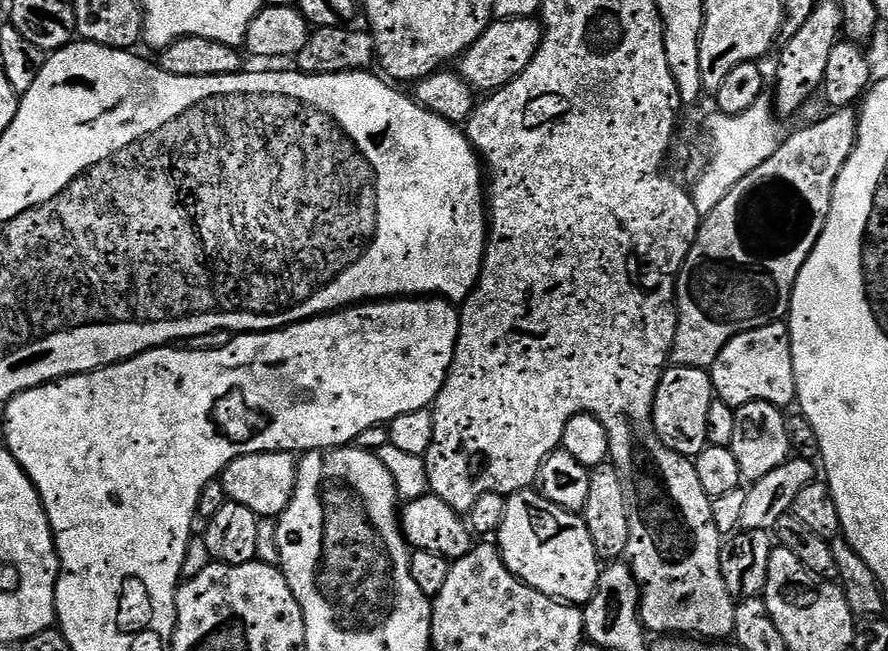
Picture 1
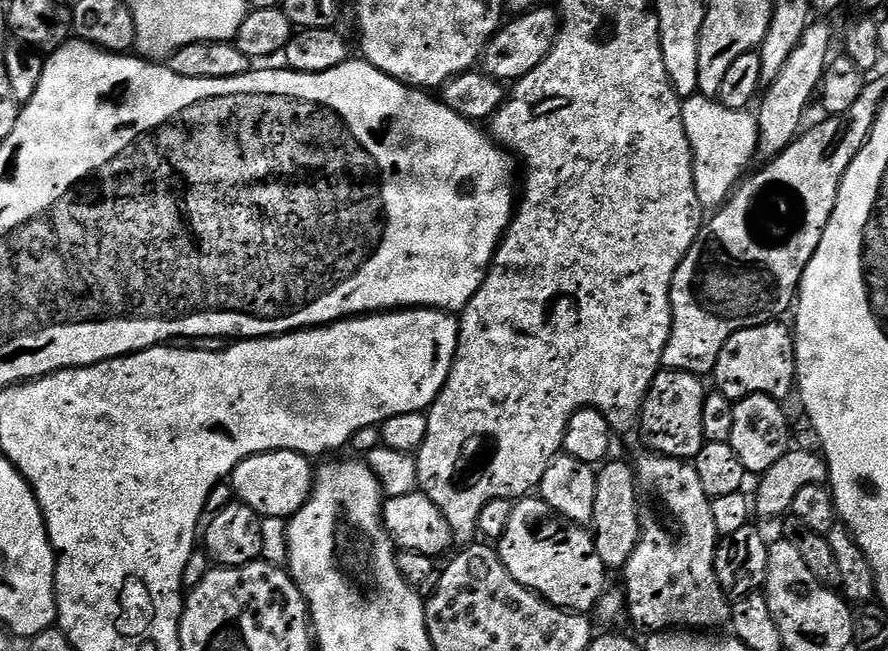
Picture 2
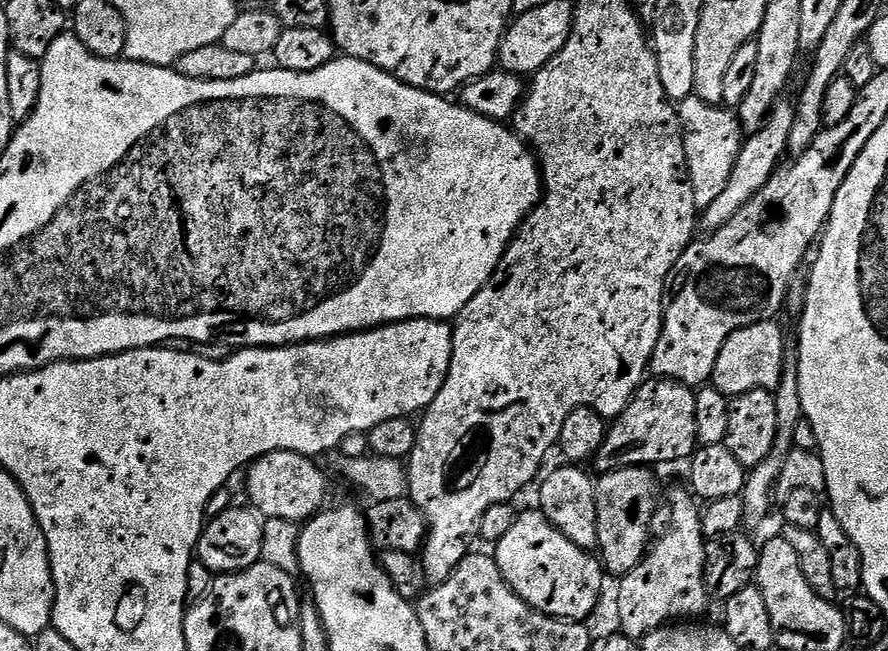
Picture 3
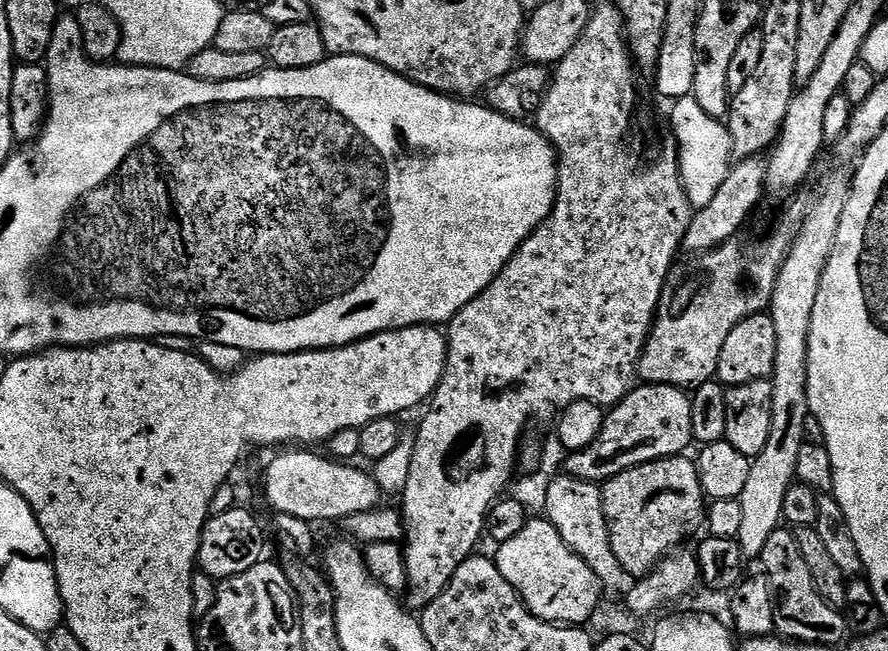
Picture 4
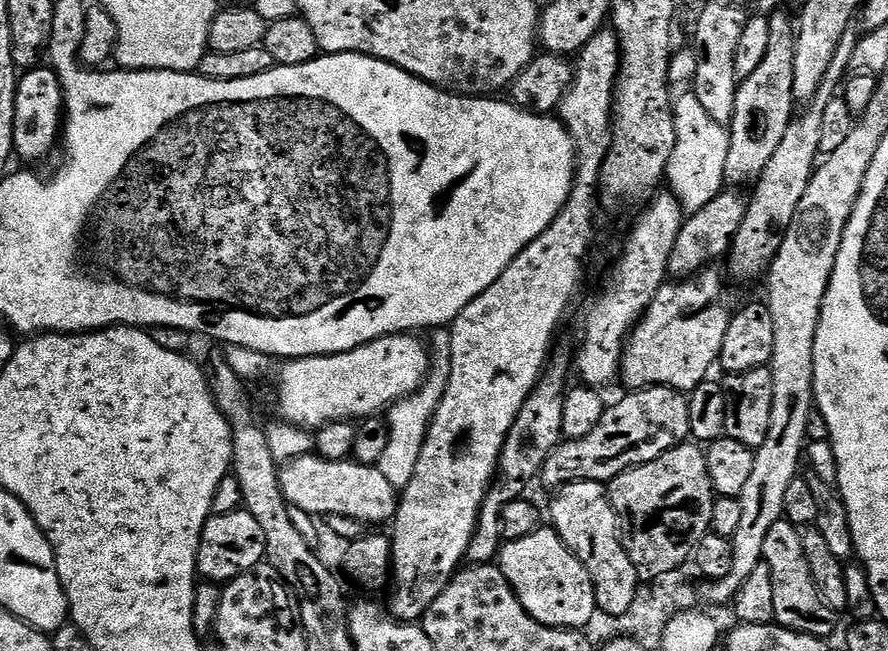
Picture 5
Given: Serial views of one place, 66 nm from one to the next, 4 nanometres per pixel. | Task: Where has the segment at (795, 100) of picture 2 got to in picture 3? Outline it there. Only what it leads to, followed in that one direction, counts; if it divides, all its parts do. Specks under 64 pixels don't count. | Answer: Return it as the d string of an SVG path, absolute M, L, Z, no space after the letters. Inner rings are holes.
M791 99L777 100L770 114L764 119L762 130L751 133L741 143L740 153L734 162L734 170L730 174L730 182L726 182L722 194L718 194L718 198L714 198L710 206L702 209L698 224L705 233L711 234L726 226L726 222L730 222L730 218L734 218L734 214L738 214L738 210L742 210L742 206L746 206L746 202L750 202L750 198L754 198L754 194L758 194L758 190L762 190L762 186L766 186L766 182L774 175L776 169L781 167L785 159L783 156L788 152L790 129L794 126L795 113L796 106Z

